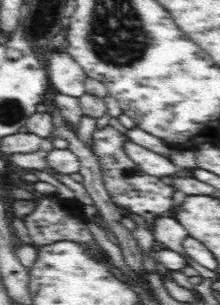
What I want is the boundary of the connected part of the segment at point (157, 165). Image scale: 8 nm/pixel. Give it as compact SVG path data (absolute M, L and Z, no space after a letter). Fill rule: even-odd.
M126 138L125 151L140 167L140 170L150 176L157 176L158 178L162 176L166 176L166 178L175 178L181 174L179 167L174 165L168 157L142 148L135 142L129 140L129 138Z

